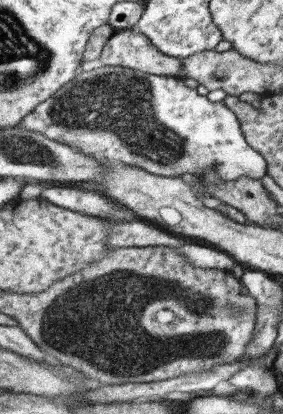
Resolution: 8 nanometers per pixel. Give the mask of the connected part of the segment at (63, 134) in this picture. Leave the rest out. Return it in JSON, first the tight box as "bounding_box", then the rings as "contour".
{"bounding_box":[16,65,266,181],"contour":[[[105,65],[91,71],[81,71],[80,73],[77,73],[71,80],[68,80],[62,87],[59,87],[49,98],[43,100],[43,102],[37,104],[37,106],[34,106],[33,110],[31,110],[28,115],[25,115],[16,126],[18,126],[18,128],[30,130],[31,132],[38,132],[49,140],[65,143],[67,146],[70,146],[72,149],[75,149],[84,155],[120,161],[123,164],[130,164],[131,166],[142,168],[151,174],[157,174],[159,176],[178,177],[179,175],[188,172],[199,178],[206,171],[207,167],[213,167],[214,173],[224,181],[235,180],[239,177],[260,179],[266,173],[263,156],[247,144],[247,141],[241,134],[237,117],[231,110],[224,106],[222,101],[210,102],[205,96],[197,94],[194,88],[185,86],[183,79],[181,78],[145,74],[144,72],[122,66]]]}

